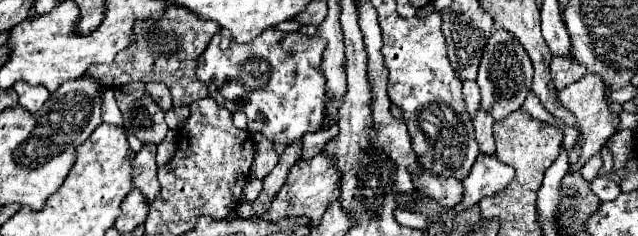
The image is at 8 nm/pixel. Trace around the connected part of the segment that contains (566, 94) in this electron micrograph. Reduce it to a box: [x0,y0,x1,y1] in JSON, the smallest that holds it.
[558,75,620,173]

